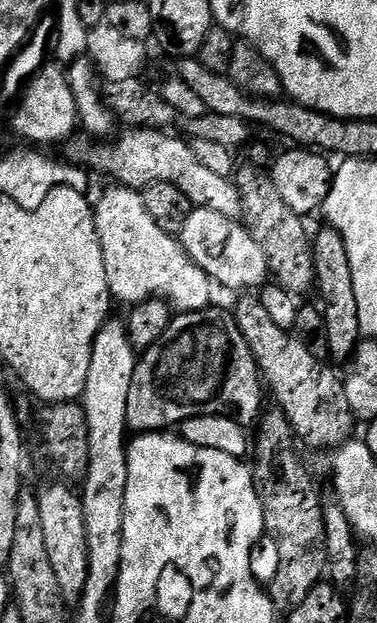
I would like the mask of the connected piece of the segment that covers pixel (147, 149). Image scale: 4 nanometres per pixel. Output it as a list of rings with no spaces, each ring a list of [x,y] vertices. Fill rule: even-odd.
[[[132,128],[117,140],[113,146],[99,146],[99,141],[91,137],[71,137],[63,147],[63,157],[67,163],[87,168],[89,171],[101,170],[113,174],[117,183],[128,188],[143,188],[155,182],[174,184],[192,201],[193,207],[222,212],[222,216],[239,219],[242,214],[240,193],[231,177],[223,178],[216,170],[211,170],[180,138],[171,138],[160,128]]]

